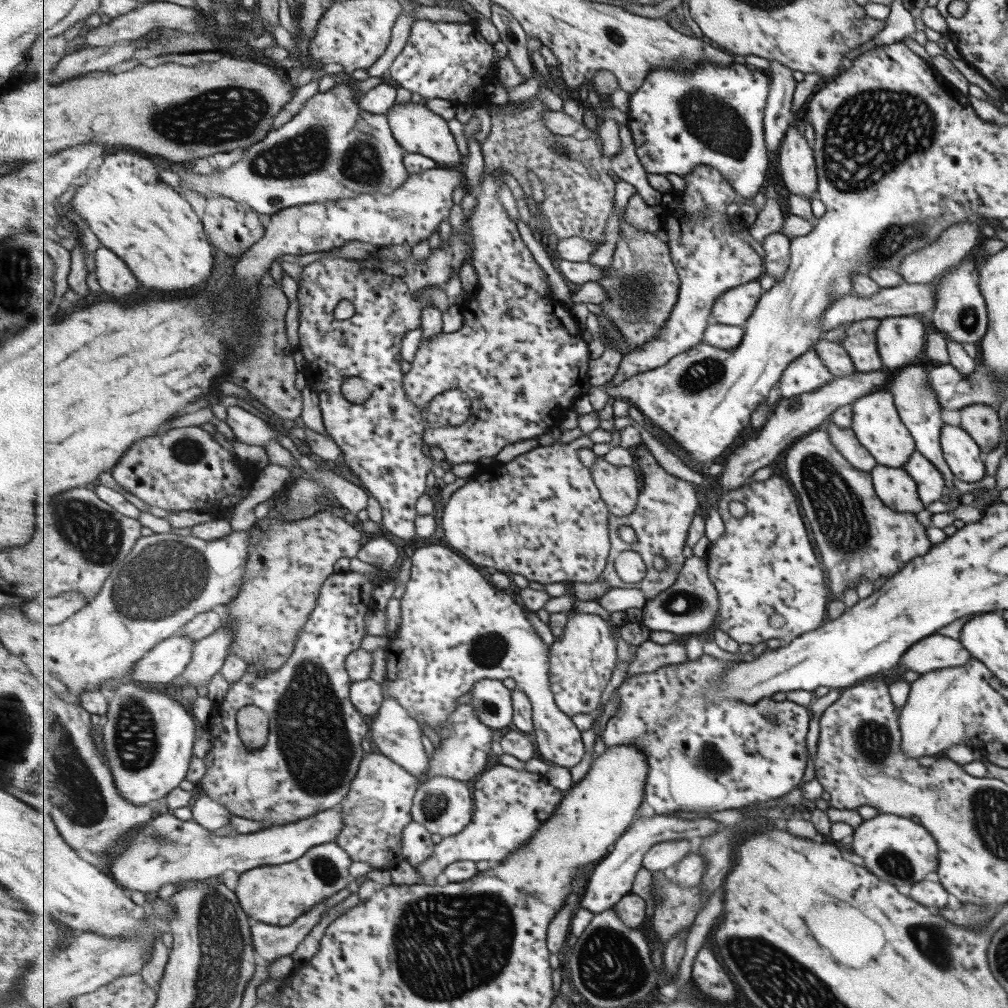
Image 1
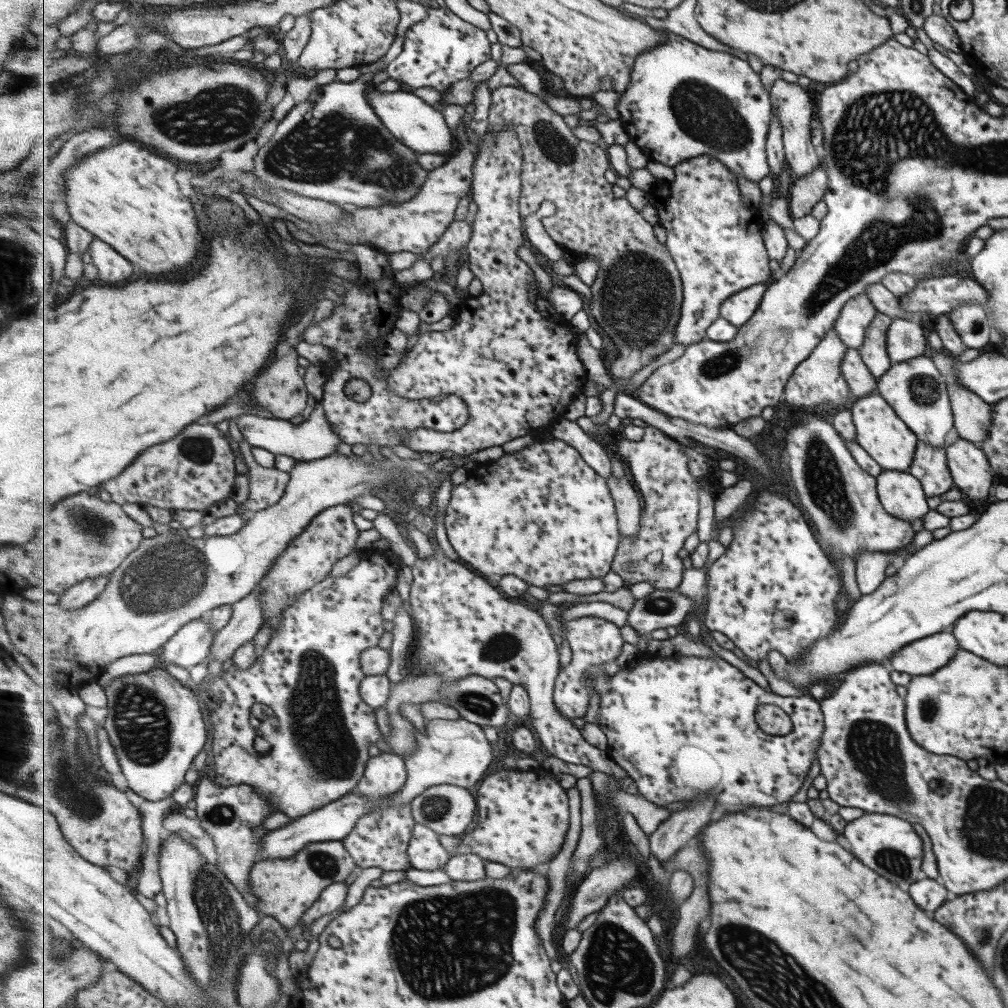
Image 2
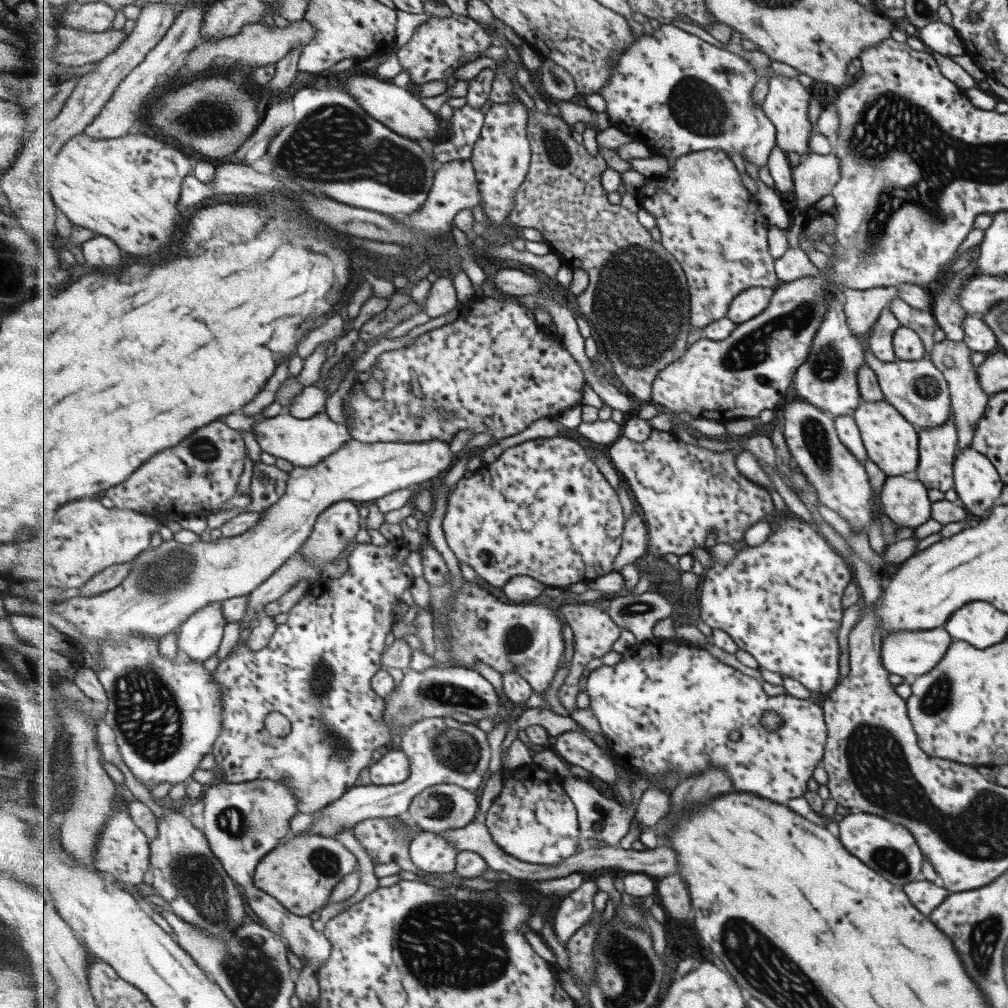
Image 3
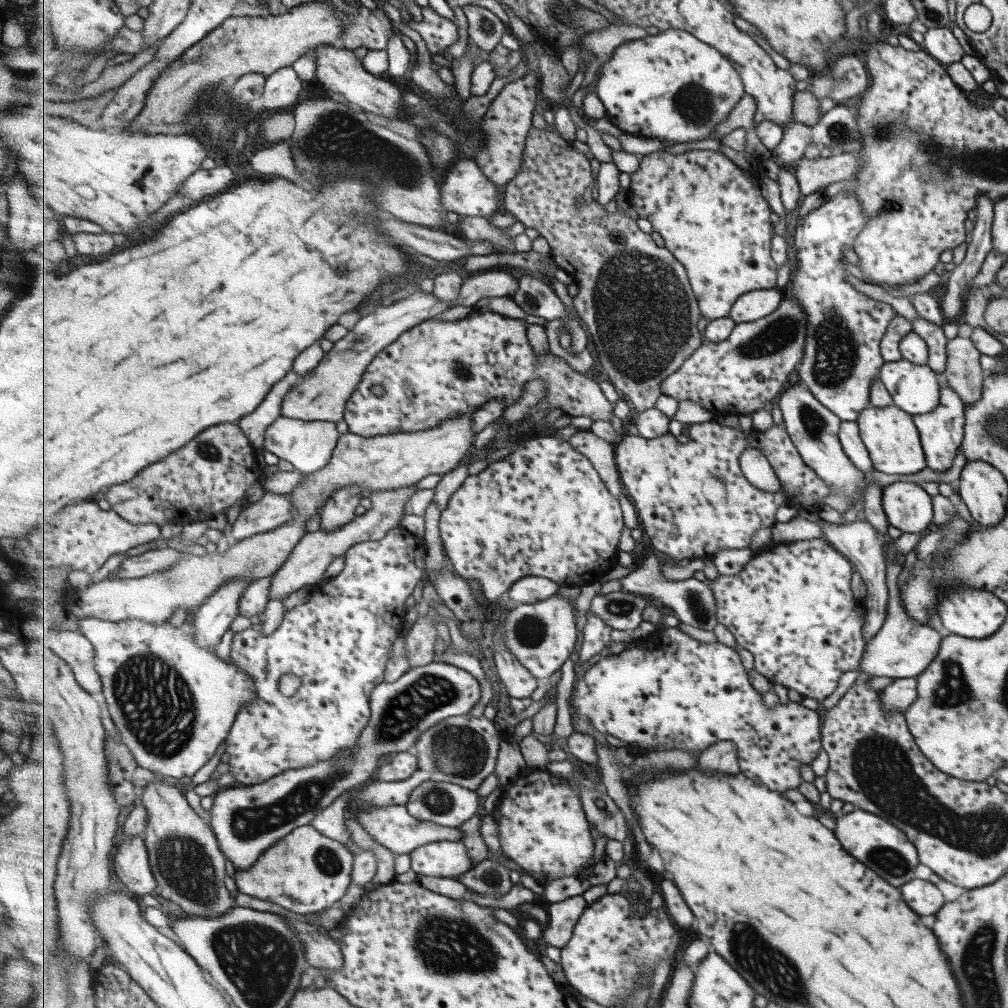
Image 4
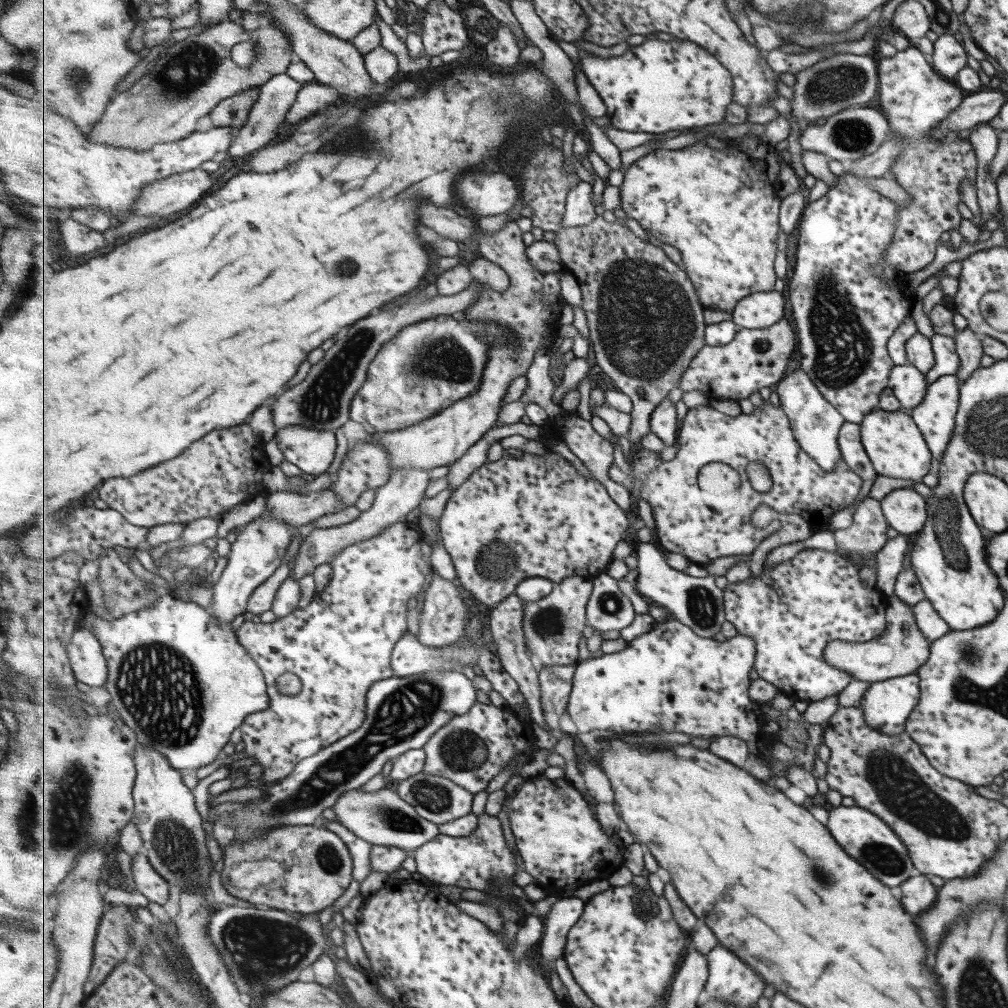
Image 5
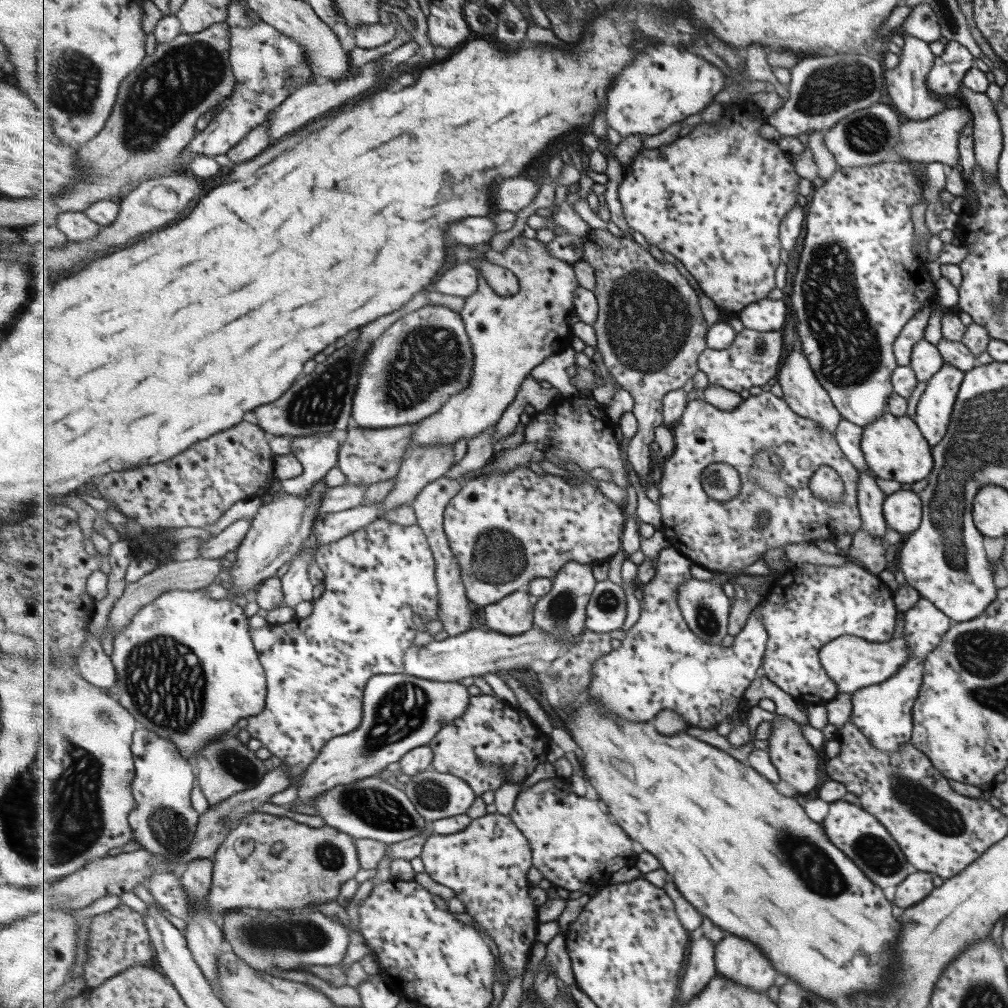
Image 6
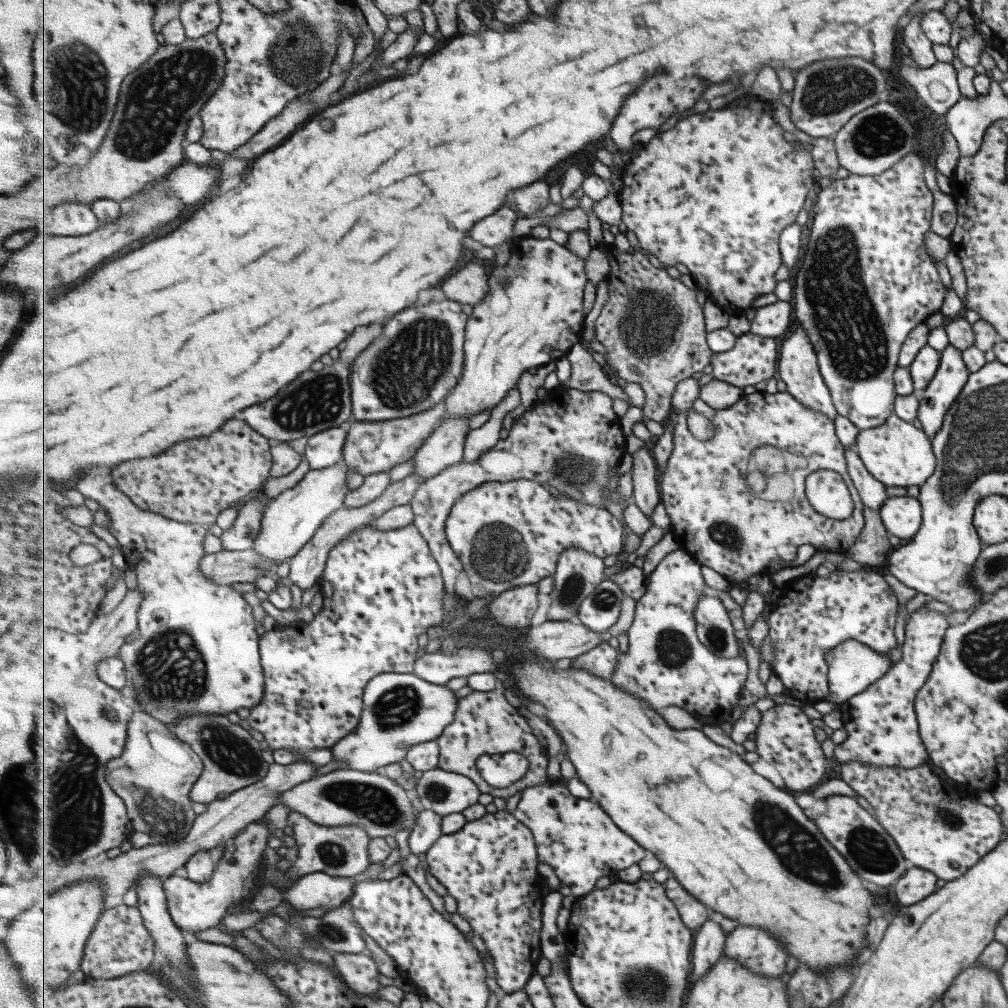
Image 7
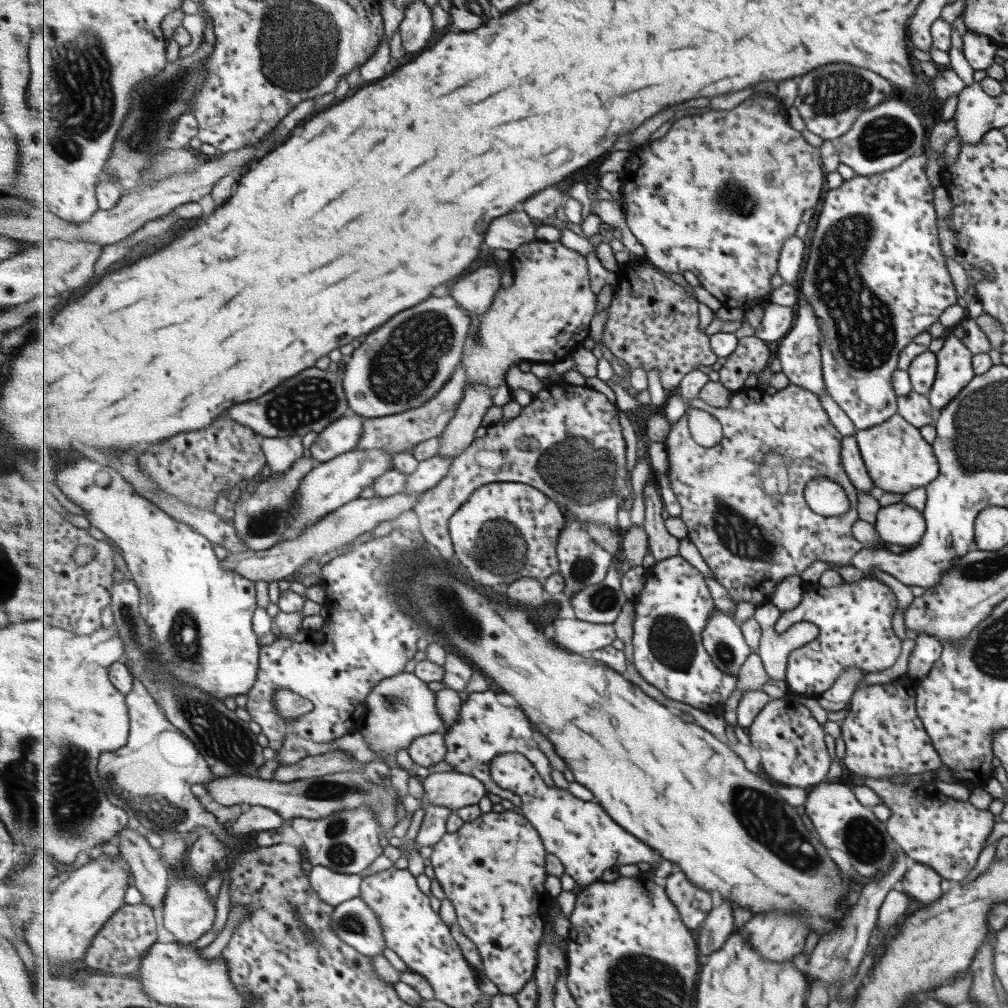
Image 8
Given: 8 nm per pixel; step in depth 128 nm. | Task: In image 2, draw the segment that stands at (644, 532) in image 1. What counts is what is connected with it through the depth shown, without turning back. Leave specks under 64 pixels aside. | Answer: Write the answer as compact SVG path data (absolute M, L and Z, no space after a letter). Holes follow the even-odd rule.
M648 425L640 441L617 437L615 452L620 460L627 462L637 488L644 498L641 523L636 538L620 536L620 547L612 565L617 573L631 585L650 583L654 590L676 590L684 582L685 564L679 552L685 540L697 531L699 520L699 490L704 489L715 498L719 486L712 481L712 473L694 478L687 468L687 456L681 451L677 438Z

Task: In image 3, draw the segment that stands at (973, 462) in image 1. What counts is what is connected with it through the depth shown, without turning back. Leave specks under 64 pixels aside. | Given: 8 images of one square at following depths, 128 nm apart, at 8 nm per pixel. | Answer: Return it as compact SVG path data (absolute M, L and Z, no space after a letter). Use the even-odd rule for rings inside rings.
M969 446L955 453L953 484L962 506L980 518L998 503L1003 486L990 460Z

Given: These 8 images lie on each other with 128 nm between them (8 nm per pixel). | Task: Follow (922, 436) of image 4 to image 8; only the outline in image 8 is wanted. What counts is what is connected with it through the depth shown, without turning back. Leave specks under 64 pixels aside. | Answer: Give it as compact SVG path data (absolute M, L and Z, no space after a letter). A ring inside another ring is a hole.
M953 335L935 352L936 371L926 397L933 410L941 410L973 377L971 352Z

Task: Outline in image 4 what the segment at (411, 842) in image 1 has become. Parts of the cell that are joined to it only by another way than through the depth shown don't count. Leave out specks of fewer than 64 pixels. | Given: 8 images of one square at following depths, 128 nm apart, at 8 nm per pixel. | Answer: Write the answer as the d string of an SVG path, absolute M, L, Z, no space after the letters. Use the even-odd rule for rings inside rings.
M432 842L415 849L411 854L415 873L454 878L475 867L473 856L464 842Z

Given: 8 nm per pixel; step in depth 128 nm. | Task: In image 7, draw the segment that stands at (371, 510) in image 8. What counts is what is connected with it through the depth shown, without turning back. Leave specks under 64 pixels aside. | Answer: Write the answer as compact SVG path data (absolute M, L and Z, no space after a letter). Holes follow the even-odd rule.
M249 549L206 554L205 558L201 558L198 568L205 578L217 585L230 586L233 583L253 583L271 572L273 564Z

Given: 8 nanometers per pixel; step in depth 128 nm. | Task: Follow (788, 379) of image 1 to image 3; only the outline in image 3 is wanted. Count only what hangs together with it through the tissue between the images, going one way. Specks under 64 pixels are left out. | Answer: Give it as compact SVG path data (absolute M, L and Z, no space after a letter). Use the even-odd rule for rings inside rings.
M837 293L825 295L831 295L825 310L826 316L813 336L807 360L797 370L794 389L798 399L819 407L821 411L831 412L834 418L841 415L852 416L857 405L863 401L860 398L860 388L857 386L857 367L865 365L865 349L869 346L871 328L863 334L861 340L853 336L848 324L845 323L842 296Z

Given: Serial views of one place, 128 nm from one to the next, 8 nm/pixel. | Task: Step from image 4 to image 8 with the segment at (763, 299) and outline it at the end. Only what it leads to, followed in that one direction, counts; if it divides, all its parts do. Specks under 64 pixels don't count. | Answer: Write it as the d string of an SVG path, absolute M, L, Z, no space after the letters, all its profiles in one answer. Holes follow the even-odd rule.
M770 302L764 309L760 325L755 329L755 335L767 342L780 342L793 328L795 323L793 307Z

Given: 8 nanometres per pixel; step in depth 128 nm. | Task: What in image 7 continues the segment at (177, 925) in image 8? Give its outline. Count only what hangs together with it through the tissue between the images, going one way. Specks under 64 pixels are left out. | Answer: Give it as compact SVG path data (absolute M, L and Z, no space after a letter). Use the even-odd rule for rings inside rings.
M265 821L252 822L238 833L230 846L225 851L225 856L219 861L216 872L211 881L197 884L189 878L177 877L175 875L164 880L163 888L167 894L168 909L175 923L183 932L197 932L198 930L209 930L221 924L225 913L240 906L247 906L257 898L261 888L272 886L267 880L269 864L265 859L267 850L269 830Z

